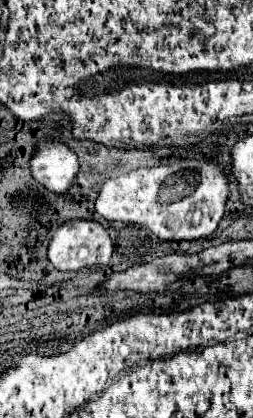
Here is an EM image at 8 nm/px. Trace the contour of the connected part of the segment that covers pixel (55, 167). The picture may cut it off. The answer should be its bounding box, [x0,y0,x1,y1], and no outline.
[32,140,78,192]

